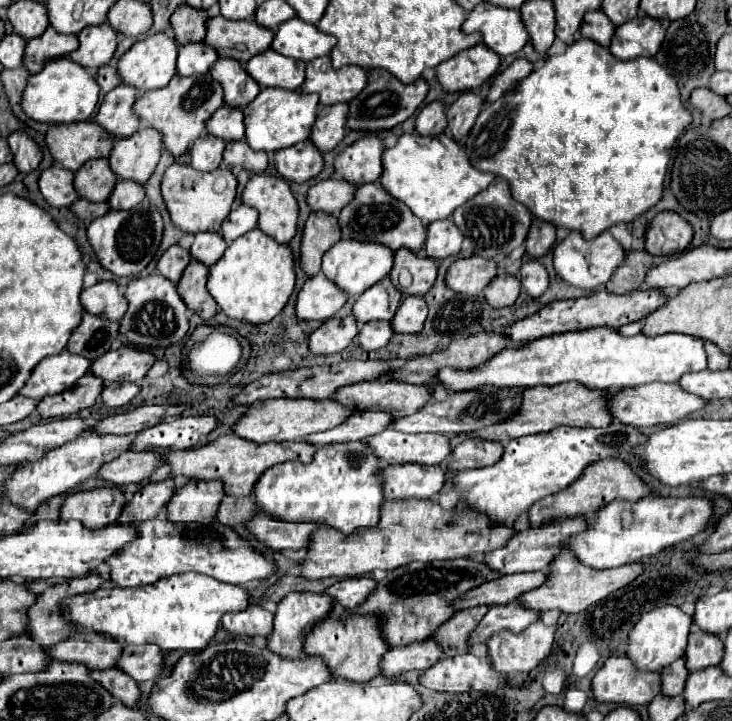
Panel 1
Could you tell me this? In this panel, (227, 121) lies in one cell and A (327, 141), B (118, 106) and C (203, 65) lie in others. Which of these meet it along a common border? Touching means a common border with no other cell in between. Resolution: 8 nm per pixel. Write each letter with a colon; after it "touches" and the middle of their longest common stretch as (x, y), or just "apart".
A: apart
B: apart
C: apart

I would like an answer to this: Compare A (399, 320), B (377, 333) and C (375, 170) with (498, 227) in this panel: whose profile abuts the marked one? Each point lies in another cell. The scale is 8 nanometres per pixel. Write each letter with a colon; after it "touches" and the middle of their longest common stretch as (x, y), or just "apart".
A: apart
B: apart
C: apart

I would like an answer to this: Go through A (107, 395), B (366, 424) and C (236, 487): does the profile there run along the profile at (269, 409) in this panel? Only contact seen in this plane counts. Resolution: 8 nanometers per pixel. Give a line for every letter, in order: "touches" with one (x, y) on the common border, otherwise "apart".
A: apart
B: touches (330, 428)
C: touches (267, 441)

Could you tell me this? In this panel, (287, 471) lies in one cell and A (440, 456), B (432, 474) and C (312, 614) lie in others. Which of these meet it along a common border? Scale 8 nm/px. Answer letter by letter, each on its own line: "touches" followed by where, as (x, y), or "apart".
A: touches (373, 452)
B: touches (381, 483)
C: apart

